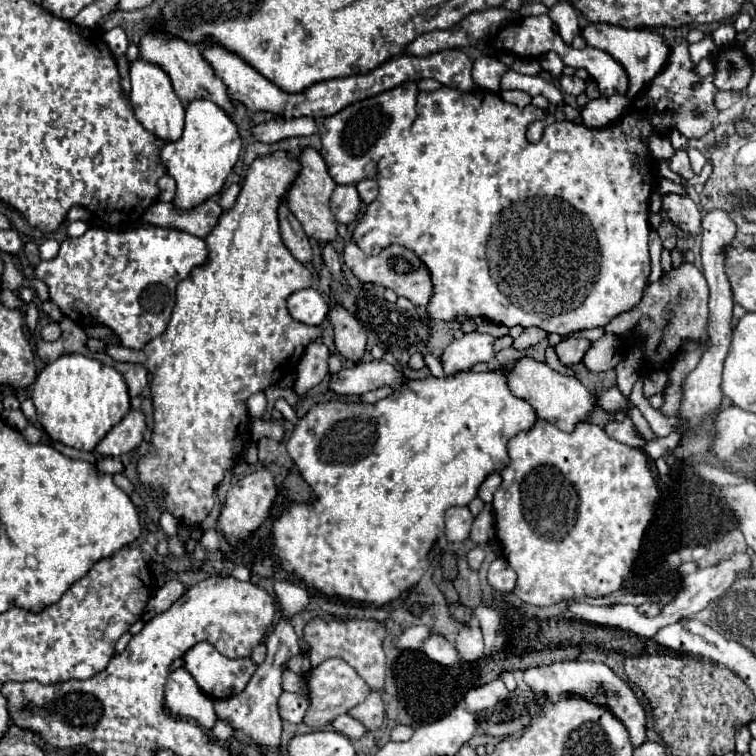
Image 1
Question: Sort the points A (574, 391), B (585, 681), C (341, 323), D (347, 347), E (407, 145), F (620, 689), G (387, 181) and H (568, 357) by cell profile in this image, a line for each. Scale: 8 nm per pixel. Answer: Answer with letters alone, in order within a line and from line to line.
A
B F
C D
E G
H

